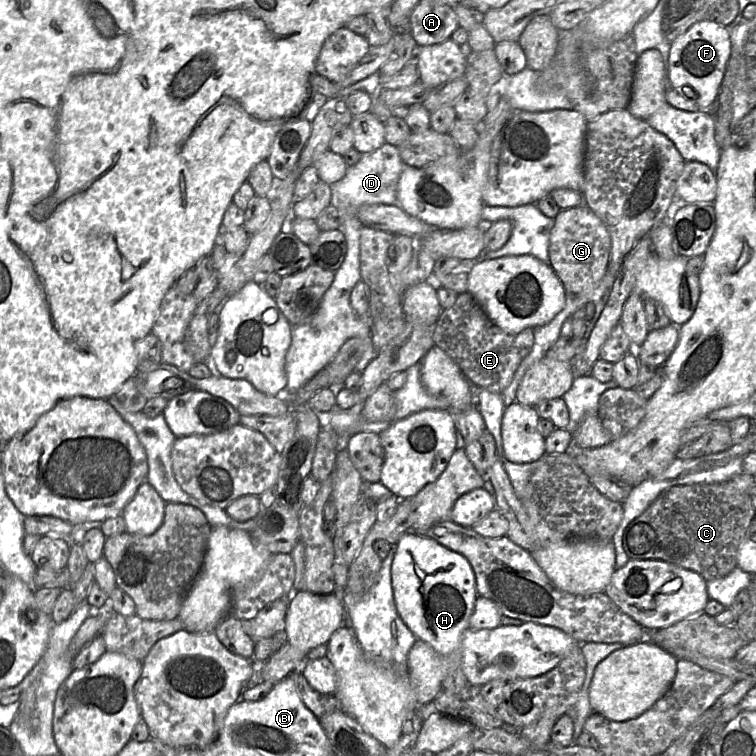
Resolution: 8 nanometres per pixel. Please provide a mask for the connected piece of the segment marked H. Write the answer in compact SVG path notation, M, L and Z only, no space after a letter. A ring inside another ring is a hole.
M412 531L404 533L394 548L391 578L397 612L416 639L428 643L447 660L442 687L458 693L470 685L462 670L460 648L478 597L472 566L461 554Z

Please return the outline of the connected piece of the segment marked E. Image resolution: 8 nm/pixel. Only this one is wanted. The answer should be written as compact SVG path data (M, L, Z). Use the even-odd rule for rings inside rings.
M468 292L458 294L455 303L442 309L435 324L433 341L460 367L469 382L488 391L502 394L509 386L522 360L534 344L533 329L508 334L496 326L483 307Z

